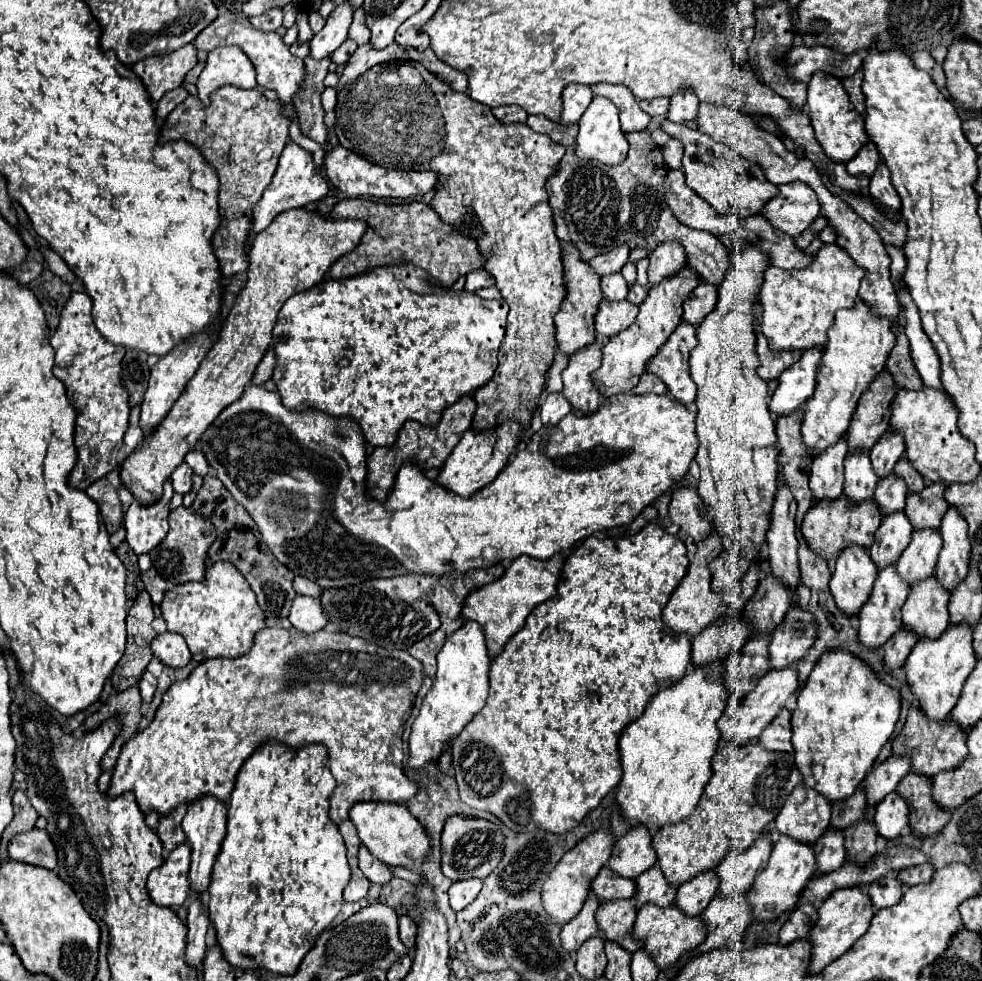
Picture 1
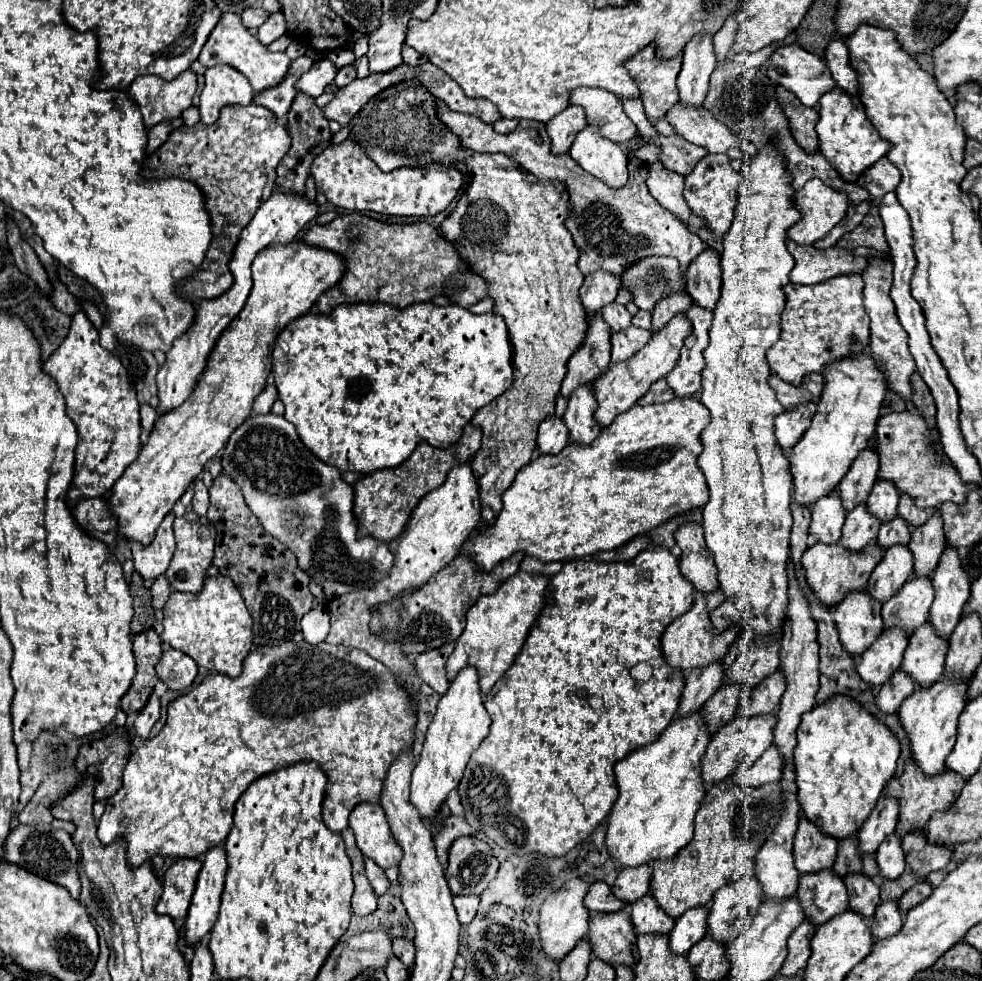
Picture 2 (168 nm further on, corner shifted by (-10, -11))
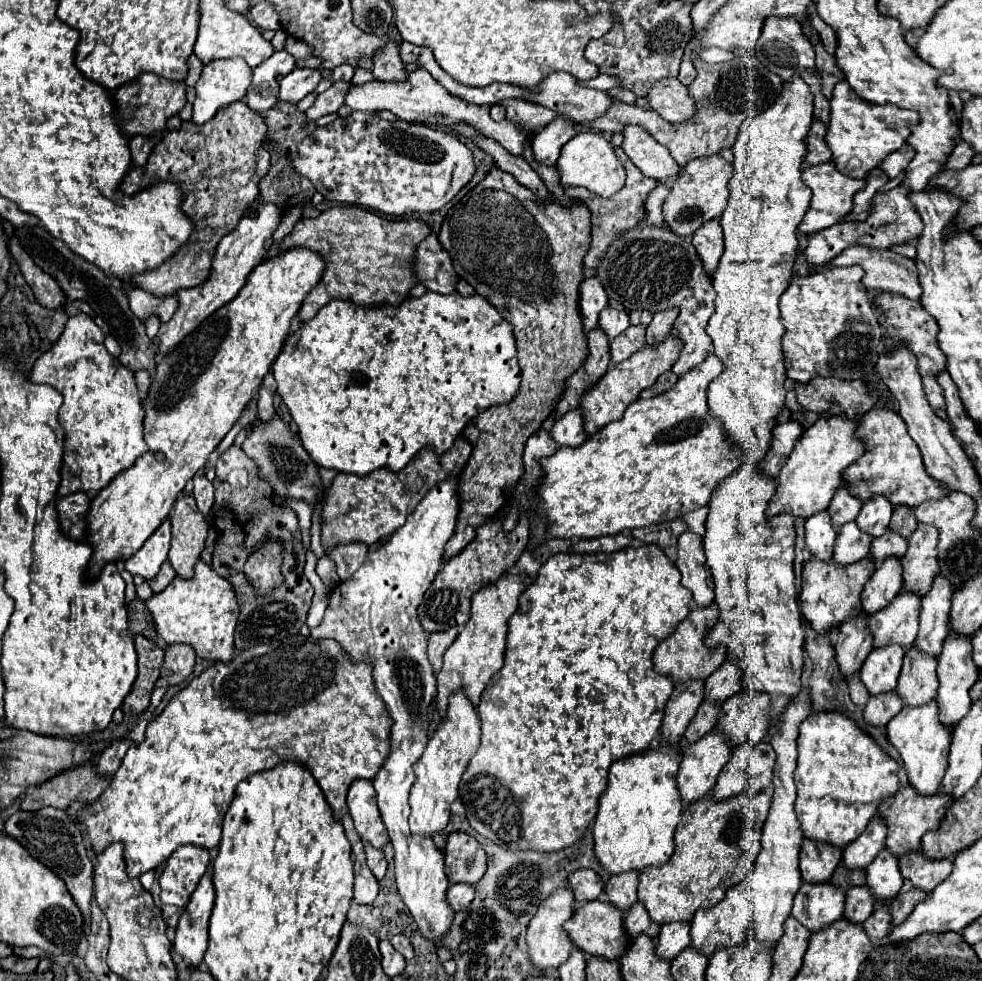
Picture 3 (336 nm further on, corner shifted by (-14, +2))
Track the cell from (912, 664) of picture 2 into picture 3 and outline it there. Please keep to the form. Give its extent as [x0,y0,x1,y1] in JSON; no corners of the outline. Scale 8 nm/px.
[896,645,938,705]

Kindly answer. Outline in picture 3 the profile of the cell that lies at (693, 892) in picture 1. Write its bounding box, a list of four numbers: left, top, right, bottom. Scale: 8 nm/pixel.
[656,923,690,961]

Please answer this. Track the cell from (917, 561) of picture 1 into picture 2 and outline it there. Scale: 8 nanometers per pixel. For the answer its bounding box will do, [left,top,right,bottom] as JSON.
[882,576,934,636]

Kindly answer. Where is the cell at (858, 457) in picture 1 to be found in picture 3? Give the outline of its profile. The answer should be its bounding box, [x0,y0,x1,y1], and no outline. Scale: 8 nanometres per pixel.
[834,521,872,565]

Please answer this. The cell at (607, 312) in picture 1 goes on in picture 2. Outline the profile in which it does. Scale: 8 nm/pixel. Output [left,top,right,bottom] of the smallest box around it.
[612,326,650,362]

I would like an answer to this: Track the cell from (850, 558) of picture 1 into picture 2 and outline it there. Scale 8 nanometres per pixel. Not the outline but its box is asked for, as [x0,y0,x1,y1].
[830,590,882,656]

